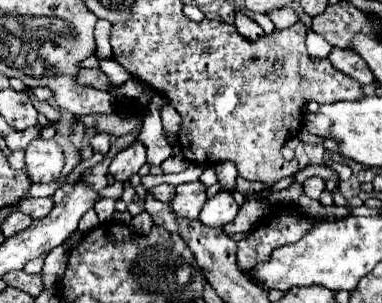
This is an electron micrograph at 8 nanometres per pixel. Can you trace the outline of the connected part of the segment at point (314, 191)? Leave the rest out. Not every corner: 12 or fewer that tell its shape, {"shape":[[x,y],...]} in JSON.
{"shape":[[304,180],[304,192],[310,198],[320,198],[324,192],[324,180]]}

